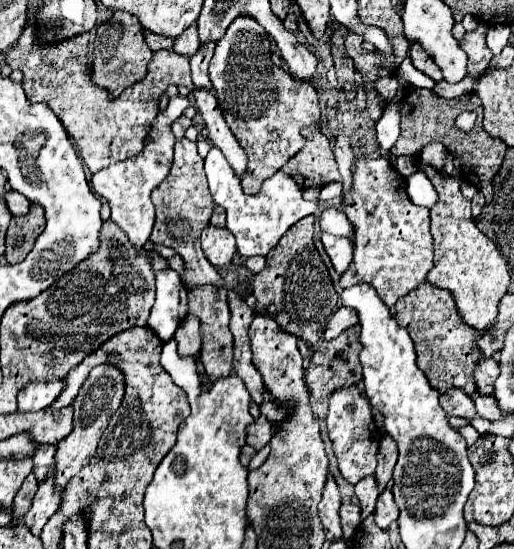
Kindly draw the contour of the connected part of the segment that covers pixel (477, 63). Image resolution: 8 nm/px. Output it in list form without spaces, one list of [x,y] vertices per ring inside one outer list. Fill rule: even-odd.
[[[479,23],[479,27],[473,33],[467,33],[465,39],[461,39],[461,47],[469,57],[467,63],[467,71],[471,75],[479,75],[485,71],[485,67],[489,65],[493,53],[489,51],[487,43],[485,43],[485,33],[487,33],[487,25]]]

